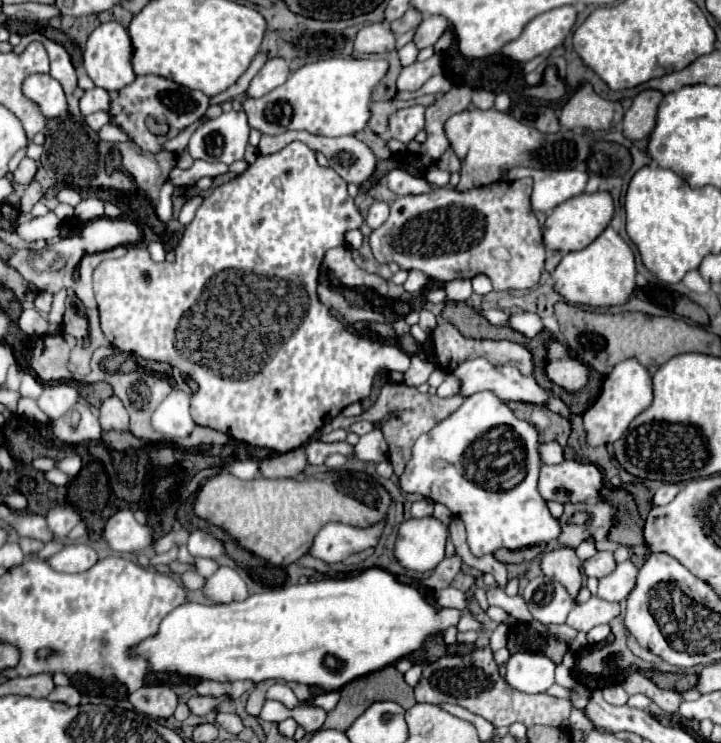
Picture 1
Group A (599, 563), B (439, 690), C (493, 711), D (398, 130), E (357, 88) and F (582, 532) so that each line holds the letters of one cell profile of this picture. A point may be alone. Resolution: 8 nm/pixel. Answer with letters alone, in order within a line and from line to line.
A
B C
D
E
F

